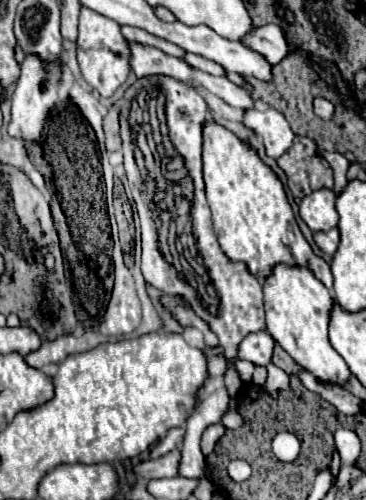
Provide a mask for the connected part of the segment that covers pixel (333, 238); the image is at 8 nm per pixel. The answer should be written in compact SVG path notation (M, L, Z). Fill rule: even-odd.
M332 228L328 232L316 232L316 238L314 242L318 244L318 248L324 252L324 254L334 254L336 248L338 248L338 230Z

